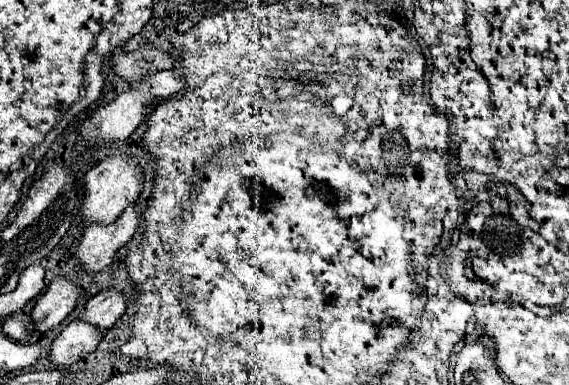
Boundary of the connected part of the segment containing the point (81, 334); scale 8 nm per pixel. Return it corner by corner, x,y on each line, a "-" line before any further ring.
72,320
60,336
52,342
50,348
50,360
56,368
68,368
74,362
78,362
82,356
96,350
104,336
102,328
96,328
94,324
86,320

